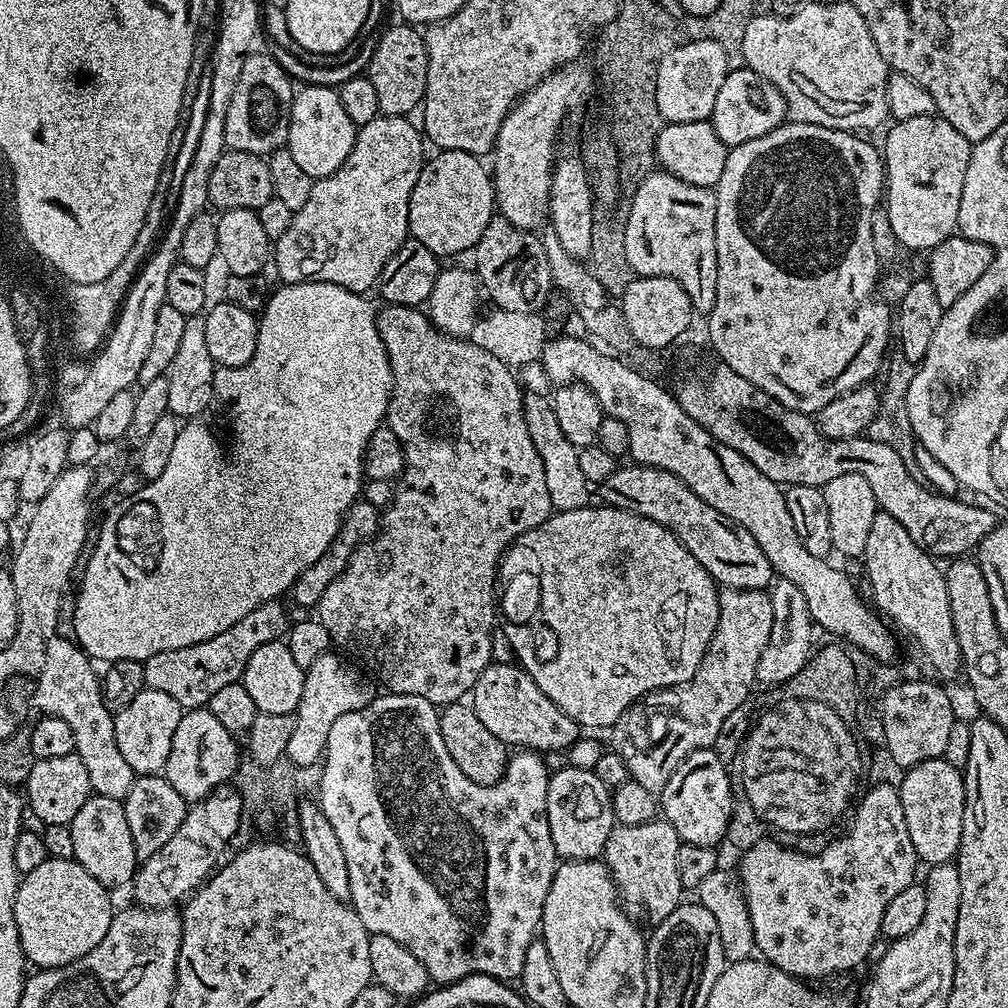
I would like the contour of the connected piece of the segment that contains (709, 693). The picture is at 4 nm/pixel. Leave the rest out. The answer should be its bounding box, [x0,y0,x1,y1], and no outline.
[610,588,774,793]

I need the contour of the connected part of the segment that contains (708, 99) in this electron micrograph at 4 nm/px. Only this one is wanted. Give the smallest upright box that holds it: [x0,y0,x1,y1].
[657,41,728,124]

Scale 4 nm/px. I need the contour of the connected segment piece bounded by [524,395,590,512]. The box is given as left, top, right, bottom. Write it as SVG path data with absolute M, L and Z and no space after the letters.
M542 396L524 397L524 417L526 430L530 430L530 442L534 442L534 450L542 458L542 470L546 470L546 494L550 494L553 509L558 512L578 510L589 503L590 485L582 478L582 469L578 467L578 449L562 434L562 426L558 426L558 414L554 414L551 403Z

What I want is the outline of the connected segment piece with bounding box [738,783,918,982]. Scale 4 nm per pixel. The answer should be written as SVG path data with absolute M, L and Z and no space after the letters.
M876 784L860 800L860 805L856 808L852 820L847 825L843 834L836 836L834 840L825 845L820 852L808 855L805 852L798 852L787 845L782 844L776 838L765 838L754 842L748 848L743 849L740 860L740 872L738 871L738 881L743 888L745 904L749 910L750 926L753 927L753 942L755 951L763 959L768 960L774 966L778 966L786 974L795 976L805 982L816 982L823 976L836 976L839 972L848 972L851 968L856 968L872 952L876 940L881 939L880 927L882 926L882 914L886 914L886 906L906 886L910 886L917 879L916 864L918 857L914 850L914 842L910 842L910 830L906 830L906 818L902 814L902 798L900 797L899 787L892 784Z

